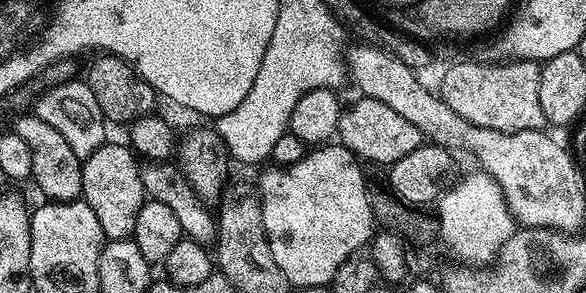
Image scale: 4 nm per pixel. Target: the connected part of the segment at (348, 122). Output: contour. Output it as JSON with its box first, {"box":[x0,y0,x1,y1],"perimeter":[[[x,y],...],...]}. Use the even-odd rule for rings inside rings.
{"box":[338,96,425,167],"perimeter":[[[361,96],[359,100],[341,112],[338,141],[355,153],[361,162],[373,161],[376,165],[391,167],[398,159],[402,159],[402,155],[410,155],[410,151],[425,144],[424,134],[414,127],[414,123],[410,123],[410,119],[402,119],[398,111],[386,107],[386,103],[378,103],[378,99],[373,97]]]}

